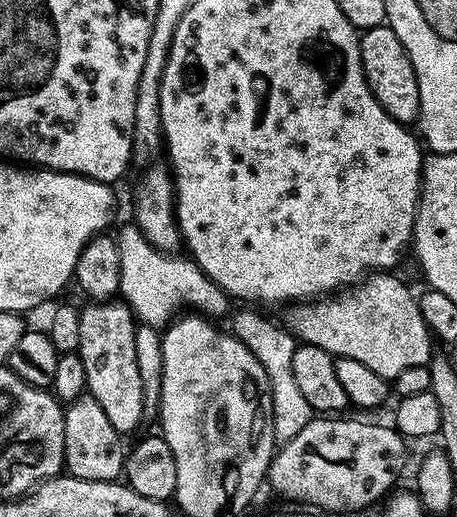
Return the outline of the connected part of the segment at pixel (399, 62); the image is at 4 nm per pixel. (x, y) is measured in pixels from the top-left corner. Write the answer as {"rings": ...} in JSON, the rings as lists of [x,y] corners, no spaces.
{"rings":[[[382,23],[377,28],[367,29],[360,38],[360,53],[364,77],[382,110],[390,114],[399,124],[411,125],[420,119],[420,95],[418,94],[418,78],[414,74],[414,66],[402,46],[398,42],[398,34]]]}

